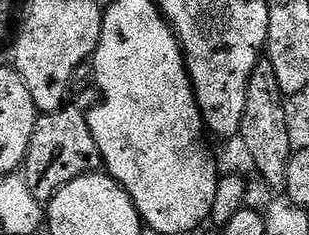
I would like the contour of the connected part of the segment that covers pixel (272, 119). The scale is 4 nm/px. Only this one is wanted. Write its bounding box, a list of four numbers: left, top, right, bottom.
[238,59,293,185]

